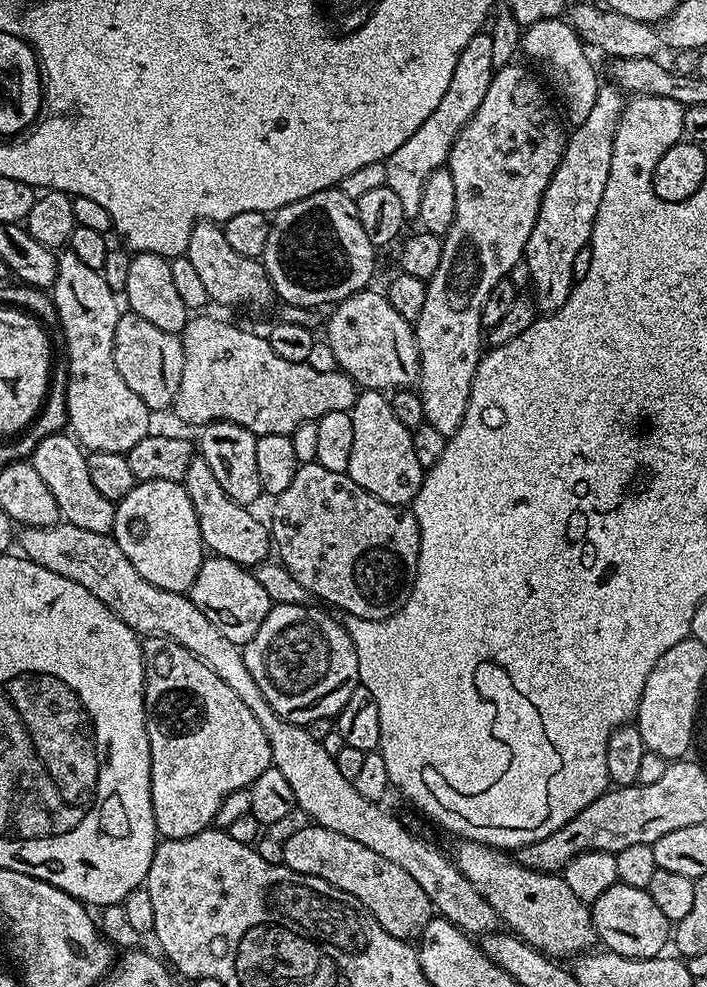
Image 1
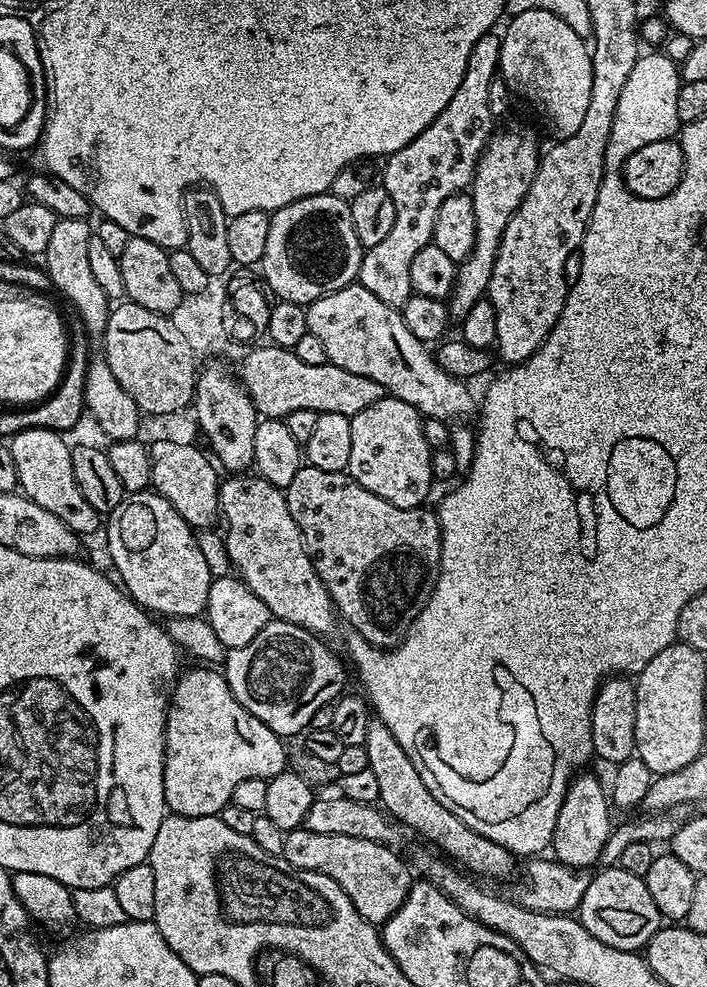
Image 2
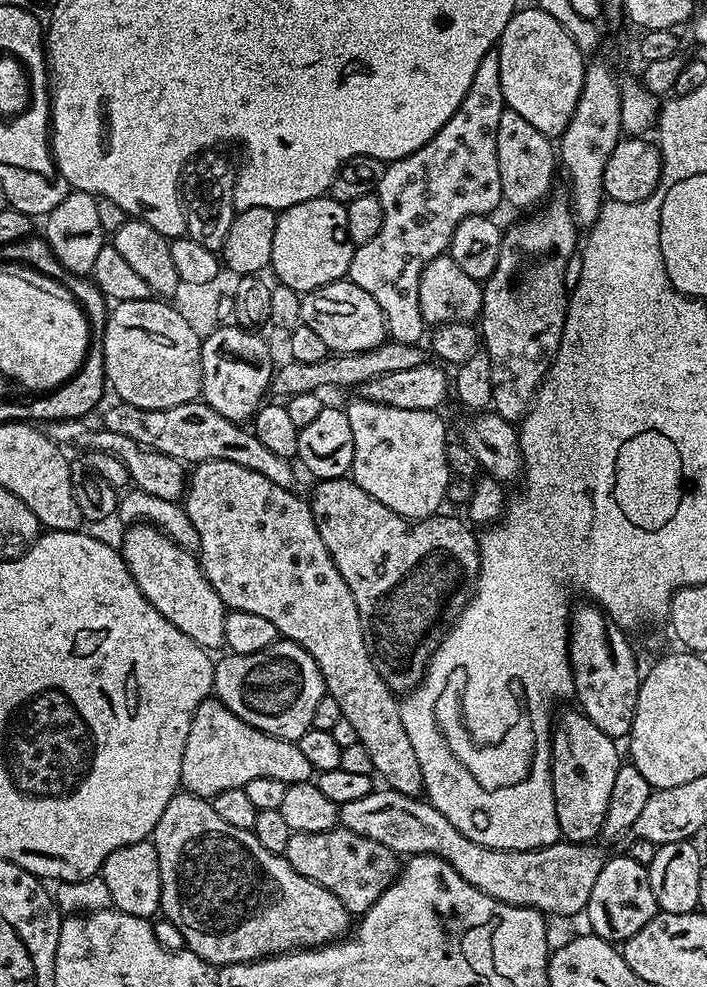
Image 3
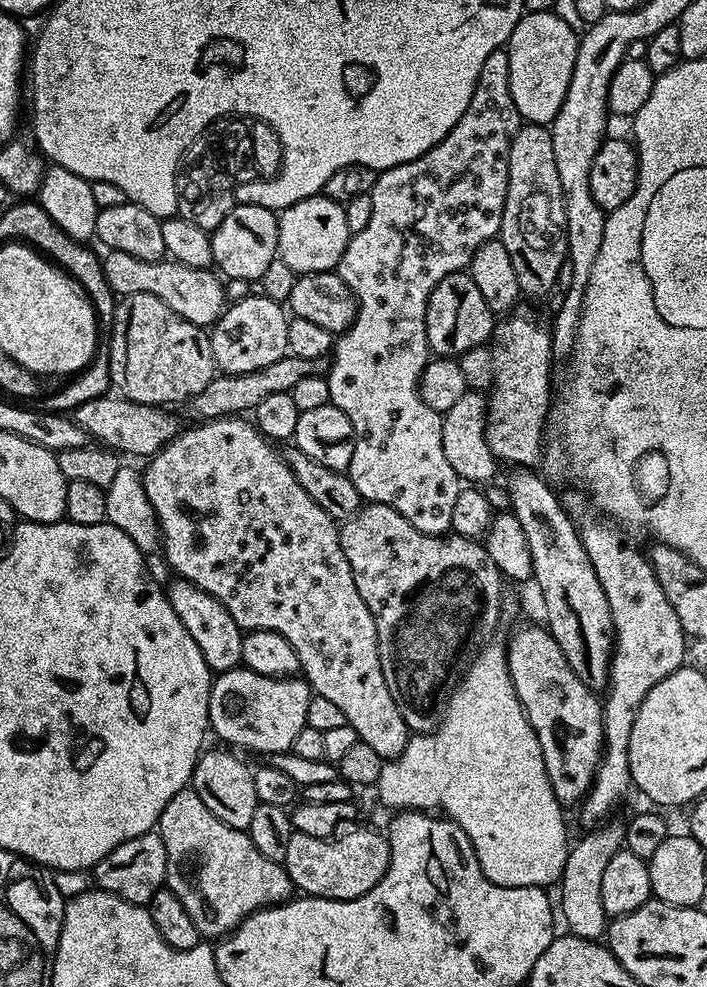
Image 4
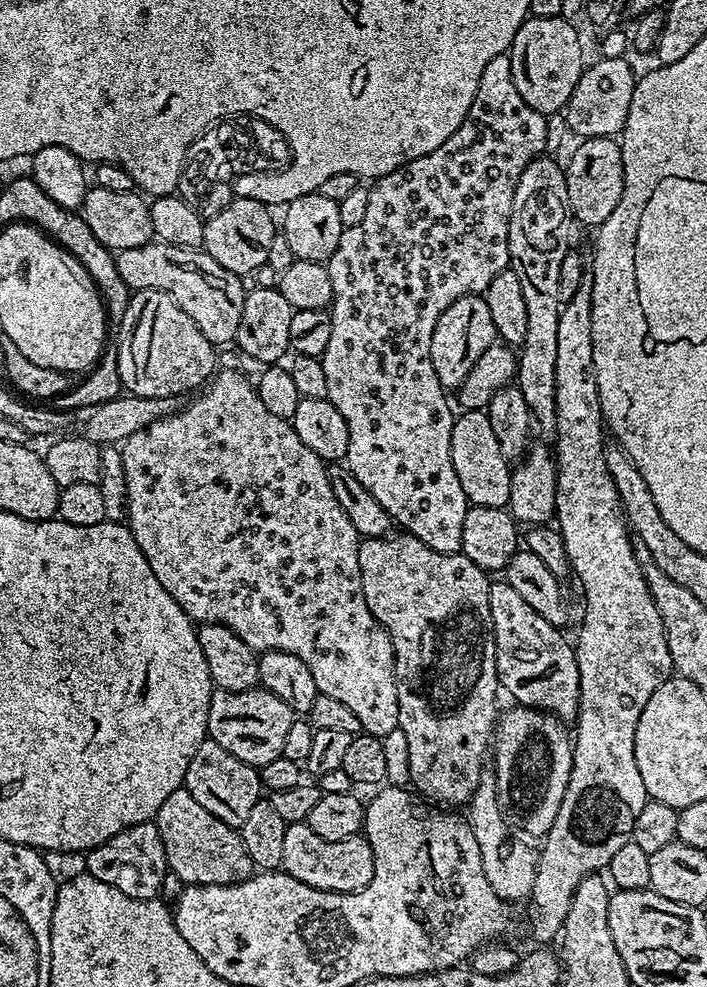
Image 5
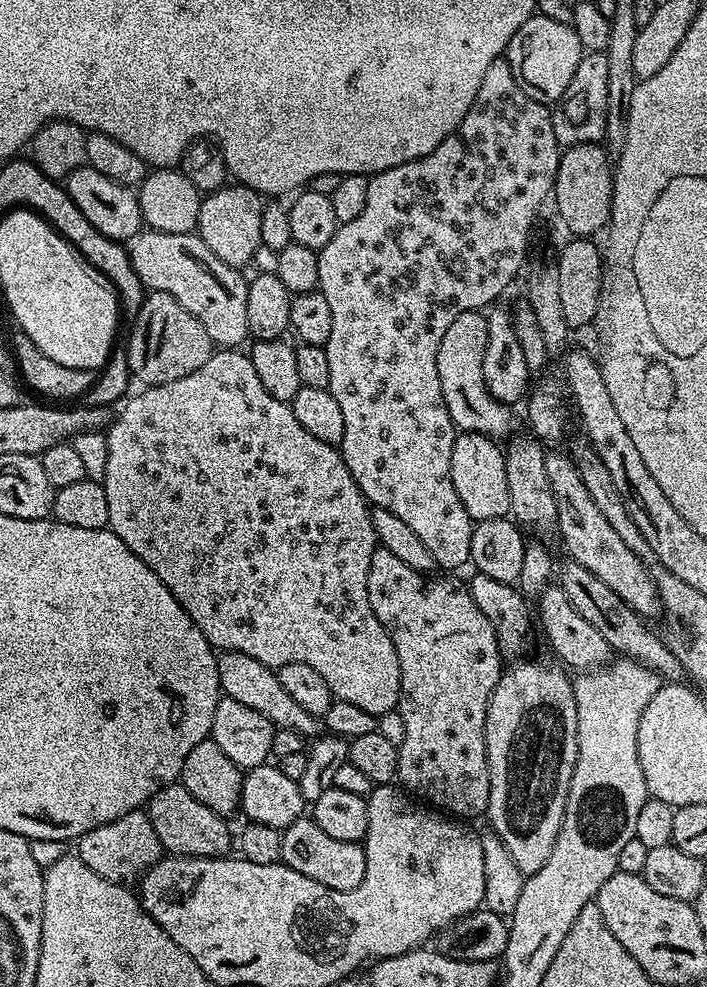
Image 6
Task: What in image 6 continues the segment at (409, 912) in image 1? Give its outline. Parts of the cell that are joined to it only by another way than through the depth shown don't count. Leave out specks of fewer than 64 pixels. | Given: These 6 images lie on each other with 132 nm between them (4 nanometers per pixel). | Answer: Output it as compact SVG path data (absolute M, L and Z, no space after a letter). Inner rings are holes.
M301 818L289 828L283 829L280 833L282 838L282 854L280 859L282 863L290 870L298 870L298 874L306 874L306 878L314 878L314 882L322 882L330 890L345 892L354 890L362 878L366 878L366 854L364 853L363 843L360 842L342 842L339 838L330 838L330 834L325 834L316 821L311 818Z

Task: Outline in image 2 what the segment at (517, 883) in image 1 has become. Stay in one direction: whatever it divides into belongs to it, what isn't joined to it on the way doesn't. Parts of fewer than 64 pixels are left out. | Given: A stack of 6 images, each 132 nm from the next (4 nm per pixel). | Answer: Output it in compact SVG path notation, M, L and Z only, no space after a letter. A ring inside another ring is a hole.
M373 722L363 746L368 755L368 768L374 770L378 781L379 807L399 825L425 836L430 843L446 852L444 854L451 861L467 869L473 877L485 876L488 880L504 880L512 871L517 871L518 860L513 853L498 846L498 842L494 842L489 836L470 830L470 826L466 826L462 818L446 810L446 806L442 806L442 802L438 802L438 798L434 798L434 794L426 790L426 782L422 782L418 770L414 770L414 762L410 762L406 750L398 746L398 738L390 734L387 726Z

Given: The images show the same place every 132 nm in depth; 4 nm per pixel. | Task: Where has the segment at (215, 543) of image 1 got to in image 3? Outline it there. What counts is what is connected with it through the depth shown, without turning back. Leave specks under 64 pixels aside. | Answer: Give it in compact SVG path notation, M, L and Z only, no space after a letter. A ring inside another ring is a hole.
M49 420L42 430L55 444L69 446L68 444L81 444L84 450L114 454L114 458L122 458L126 465L129 481L135 487L141 488L146 494L154 494L154 498L166 498L179 501L186 491L186 468L183 463L166 454L158 454L158 450L150 450L134 438L125 438L123 434L114 434L114 430L97 426L91 432L84 420Z

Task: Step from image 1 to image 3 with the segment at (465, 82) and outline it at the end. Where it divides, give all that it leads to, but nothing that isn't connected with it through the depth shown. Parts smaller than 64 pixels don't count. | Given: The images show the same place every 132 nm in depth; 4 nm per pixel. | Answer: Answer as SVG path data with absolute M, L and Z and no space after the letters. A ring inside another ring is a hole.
M493 50L486 54L486 58L482 58L482 62L478 62L478 70L474 73L473 80L470 81L470 90L466 90L466 98L462 98L462 102L458 106L458 110L454 110L450 122L446 122L446 126L442 126L442 130L438 130L438 134L434 134L434 138L430 138L430 142L426 142L426 146L414 150L414 154L403 156L401 160L391 161L384 169L382 182L375 190L382 202L382 214L384 215L382 230L378 230L378 234L374 234L374 238L370 238L370 242L355 245L352 261L348 267L347 279L362 286L362 290L366 290L366 294L370 294L370 298L374 298L374 302L378 302L378 306L382 306L382 314L388 324L388 336L397 344L420 344L423 341L423 336L425 339L426 325L422 318L422 310L418 306L418 282L422 278L422 270L426 270L429 262L447 253L450 238L454 234L458 222L462 222L462 218L467 216L487 216L495 213L496 207L501 207L504 195L502 194L502 178L498 174L496 139L498 138L498 118L502 118L505 107L504 95L502 94L502 74L500 73L500 54L499 51Z

